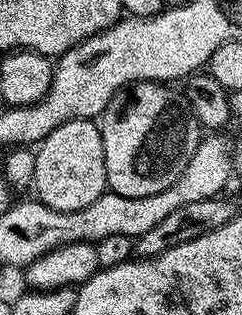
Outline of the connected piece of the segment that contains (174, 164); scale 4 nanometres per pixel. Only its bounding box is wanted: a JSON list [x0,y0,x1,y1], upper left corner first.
[98,82,201,196]

